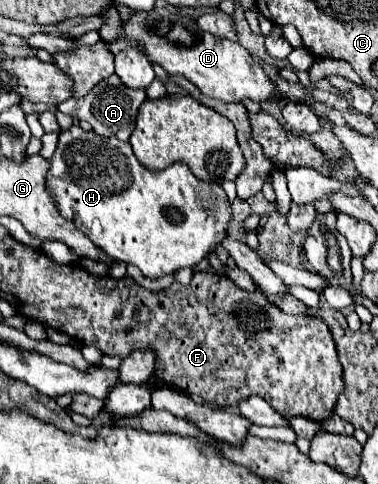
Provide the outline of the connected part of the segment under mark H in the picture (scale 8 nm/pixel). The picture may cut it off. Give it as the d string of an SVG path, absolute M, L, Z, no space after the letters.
M80 126L60 132L58 146L50 158L50 170L46 174L46 188L58 208L58 212L72 220L74 226L84 232L98 248L108 256L134 264L148 278L174 274L178 268L194 268L210 250L220 246L230 222L230 202L220 184L198 180L186 164L174 162L164 170L150 170L142 166L130 142L116 138L104 138L94 132L84 132Z

